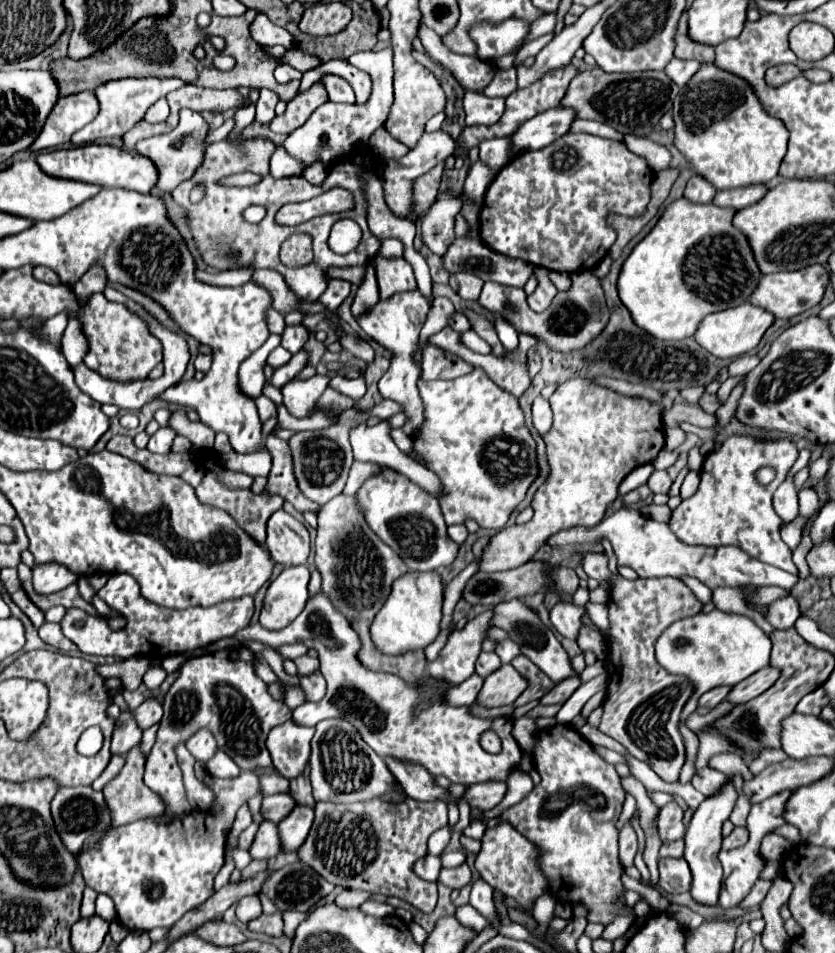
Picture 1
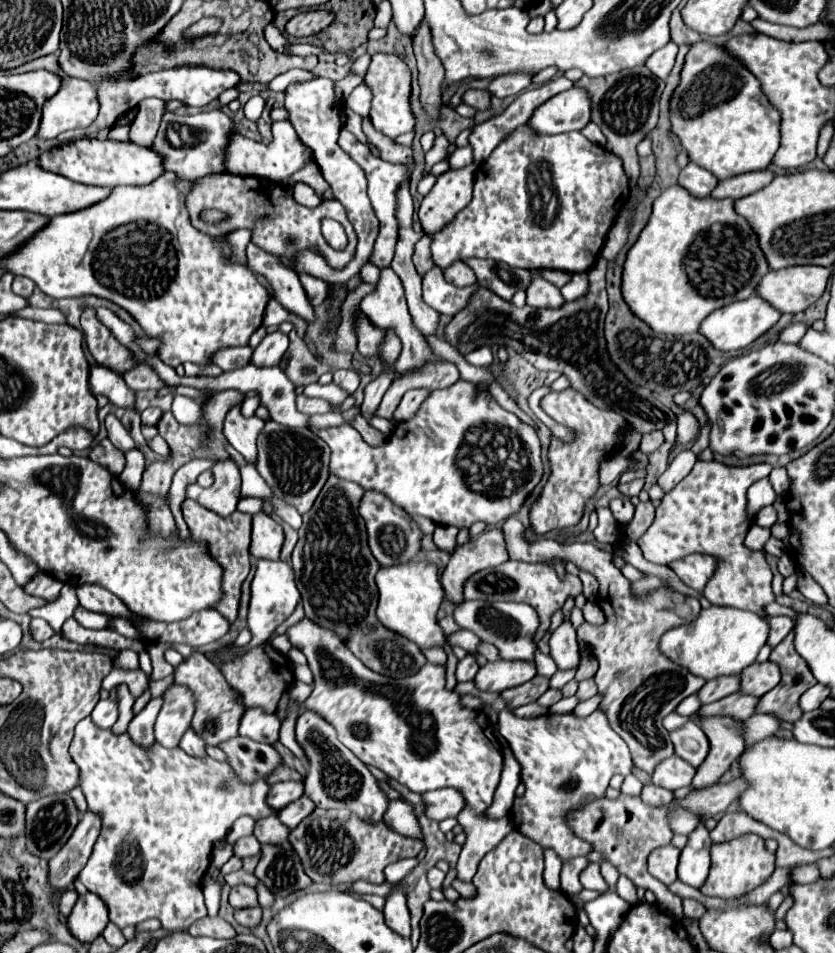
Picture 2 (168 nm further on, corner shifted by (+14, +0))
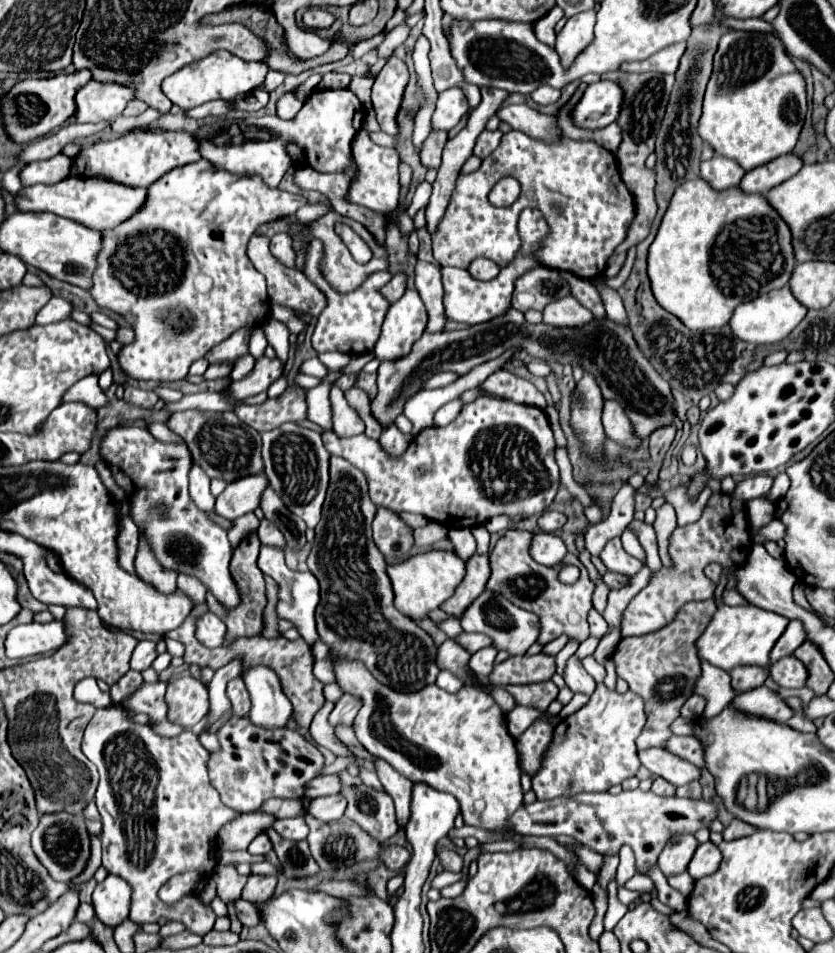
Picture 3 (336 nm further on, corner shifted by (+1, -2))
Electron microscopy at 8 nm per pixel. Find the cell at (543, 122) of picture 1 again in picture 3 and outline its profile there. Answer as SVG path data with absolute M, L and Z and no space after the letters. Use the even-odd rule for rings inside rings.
M600 80L586 88L572 116L580 128L598 130L612 124L618 118L620 108L622 108L622 86L618 86L618 82Z

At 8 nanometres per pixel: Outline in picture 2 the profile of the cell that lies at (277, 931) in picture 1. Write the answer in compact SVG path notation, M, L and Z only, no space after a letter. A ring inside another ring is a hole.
M255 906L255 908L235 910L235 920L237 920L241 926L255 928L255 926L259 926L259 922L261 922L261 908Z

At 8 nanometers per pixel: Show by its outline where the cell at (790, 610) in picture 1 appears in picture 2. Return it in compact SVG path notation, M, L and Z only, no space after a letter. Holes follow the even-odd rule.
M773 616L767 622L769 622L769 638L767 638L767 642L773 648L789 634L789 630L793 628L793 620L787 618L787 616Z

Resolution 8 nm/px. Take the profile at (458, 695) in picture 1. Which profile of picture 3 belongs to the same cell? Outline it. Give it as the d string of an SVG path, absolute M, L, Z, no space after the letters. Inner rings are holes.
M494 646L480 648L478 652L472 654L472 658L470 658L470 668L472 668L478 676L486 678L486 676L492 672L492 668L494 668L496 654L498 654L498 650L496 650Z

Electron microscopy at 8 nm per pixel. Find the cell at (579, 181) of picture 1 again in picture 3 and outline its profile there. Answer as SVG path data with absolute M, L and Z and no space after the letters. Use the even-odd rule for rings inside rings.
M512 130L502 136L500 146L482 160L482 166L476 172L462 174L458 178L448 210L438 226L438 232L432 236L434 258L438 260L440 266L454 266L454 268L468 268L470 262L480 256L498 262L498 266L506 266L520 250L520 236L518 236L516 224L518 224L520 212L528 206L538 208L544 214L546 222L550 224L550 238L544 242L546 246L538 252L540 262L554 270L566 270L586 280L604 274L606 260L626 238L628 226L634 218L634 198L620 178L616 158L608 150L604 150L596 142L574 142L570 138L562 138L560 144L550 146L550 144L526 138L526 134L522 132ZM504 176L514 176L522 184L522 192L512 206L496 208L490 204L488 192Z

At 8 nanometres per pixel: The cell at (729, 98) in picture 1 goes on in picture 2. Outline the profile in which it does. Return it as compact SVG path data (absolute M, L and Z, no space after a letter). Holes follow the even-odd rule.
M705 40L691 46L685 56L681 80L673 90L669 102L669 122L671 122L671 132L679 138L683 150L687 150L689 160L701 164L703 168L709 168L709 172L713 172L719 180L737 174L765 170L779 148L781 116L763 96L757 78L747 68L743 68L741 62L729 56L721 46Z

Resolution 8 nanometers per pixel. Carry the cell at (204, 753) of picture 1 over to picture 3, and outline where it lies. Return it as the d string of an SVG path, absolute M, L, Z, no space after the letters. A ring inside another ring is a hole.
M192 676L168 680L166 704L168 704L168 720L172 724L192 728L210 710L208 688Z

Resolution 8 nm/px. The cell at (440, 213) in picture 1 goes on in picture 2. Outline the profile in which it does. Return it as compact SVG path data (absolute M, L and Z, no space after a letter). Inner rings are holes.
M425 234L417 244L415 244L415 252L413 252L413 264L417 268L419 274L429 272L429 268L433 268L433 258L429 256L429 234Z

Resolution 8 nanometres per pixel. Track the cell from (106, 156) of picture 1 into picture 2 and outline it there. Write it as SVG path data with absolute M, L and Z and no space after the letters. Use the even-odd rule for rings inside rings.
M79 138L69 144L61 144L39 156L39 166L43 170L61 174L73 182L91 186L145 186L163 174L161 156L151 148L139 146L135 142L115 142L97 138Z

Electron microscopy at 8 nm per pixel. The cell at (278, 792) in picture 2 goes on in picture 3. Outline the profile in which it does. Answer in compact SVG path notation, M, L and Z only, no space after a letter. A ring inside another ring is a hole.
M338 774L330 776L318 776L306 786L306 798L318 798L318 796L328 796L328 794L338 794L342 790L342 782Z

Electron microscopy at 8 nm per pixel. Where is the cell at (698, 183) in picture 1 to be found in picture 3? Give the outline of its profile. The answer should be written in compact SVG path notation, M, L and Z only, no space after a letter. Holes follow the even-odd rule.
M718 154L714 158L702 162L702 172L700 172L700 176L716 190L726 190L730 186L738 186L738 182L742 180L744 174L746 174L746 170L742 166L738 166L736 160L724 158Z

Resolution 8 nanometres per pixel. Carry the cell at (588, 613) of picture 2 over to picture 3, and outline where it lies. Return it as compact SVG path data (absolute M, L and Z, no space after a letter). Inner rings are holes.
M618 628L612 630L612 632L608 632L608 636L602 636L602 640L600 640L600 644L598 644L596 652L594 652L596 662L604 664L604 662L614 654L614 650L616 650L620 638L622 638L622 636L620 636L620 630L618 630Z

